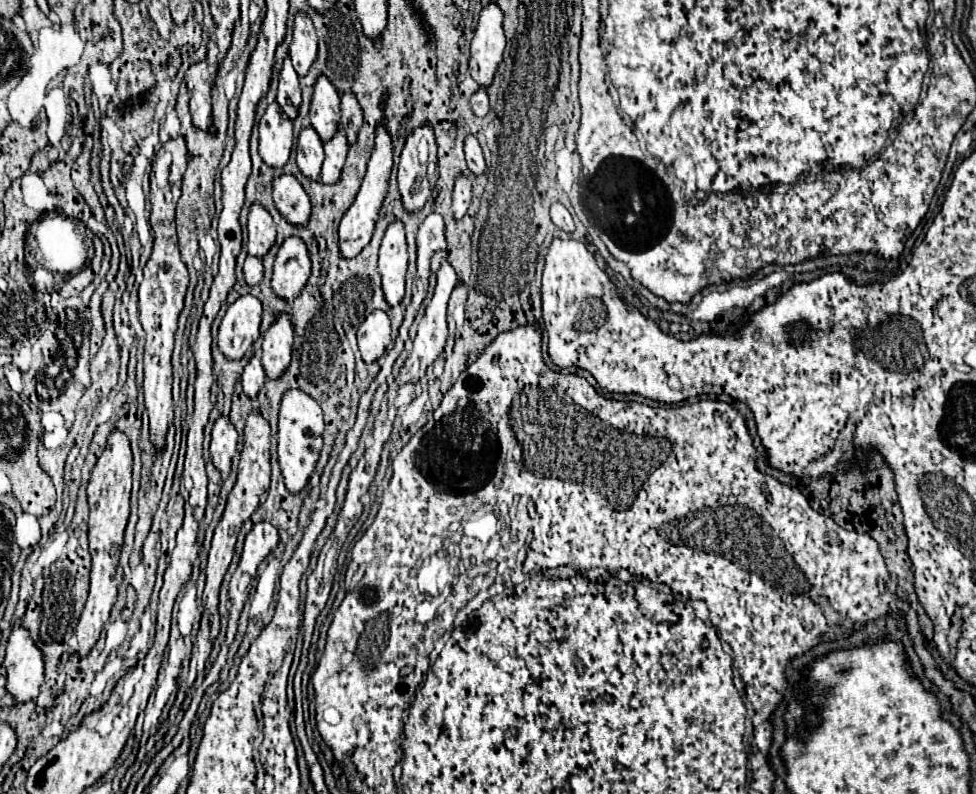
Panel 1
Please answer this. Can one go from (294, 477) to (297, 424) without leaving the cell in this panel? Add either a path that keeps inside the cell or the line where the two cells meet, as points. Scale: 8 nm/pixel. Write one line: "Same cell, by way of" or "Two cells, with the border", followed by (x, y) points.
Same cell, by way of (297, 452)

